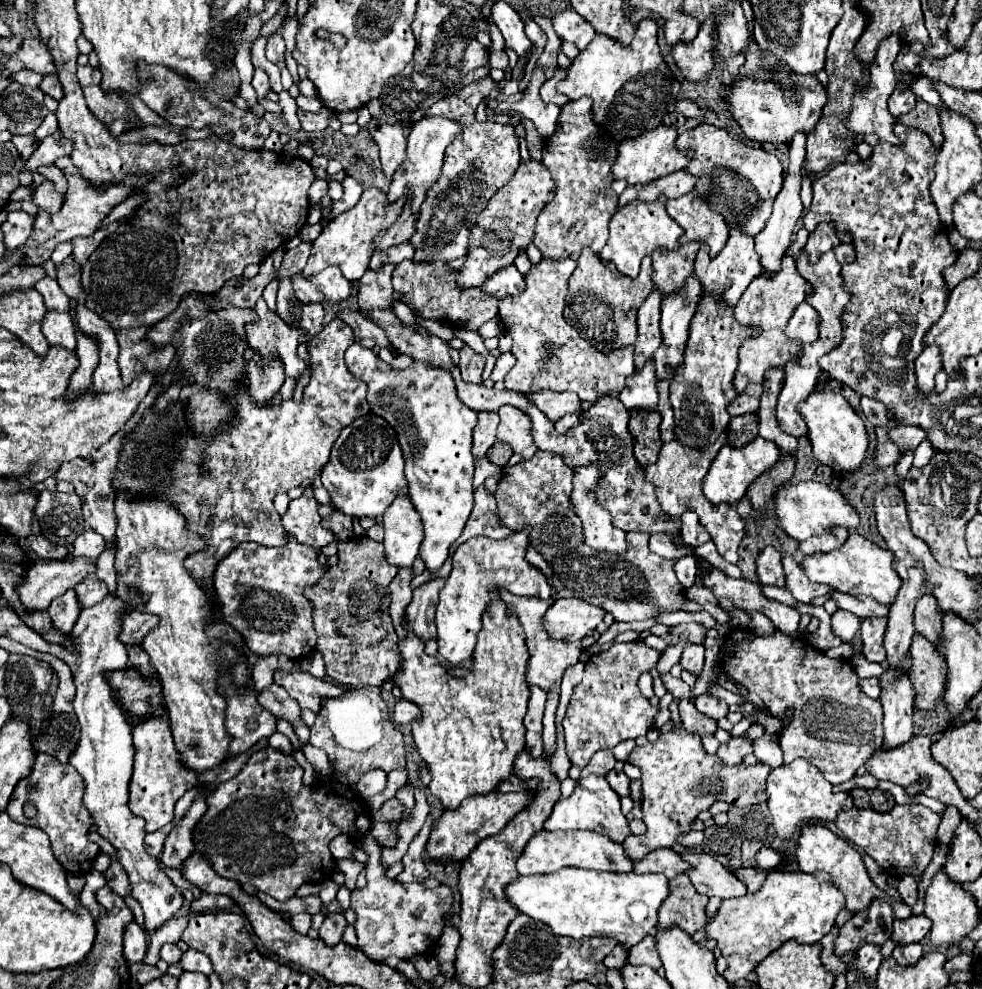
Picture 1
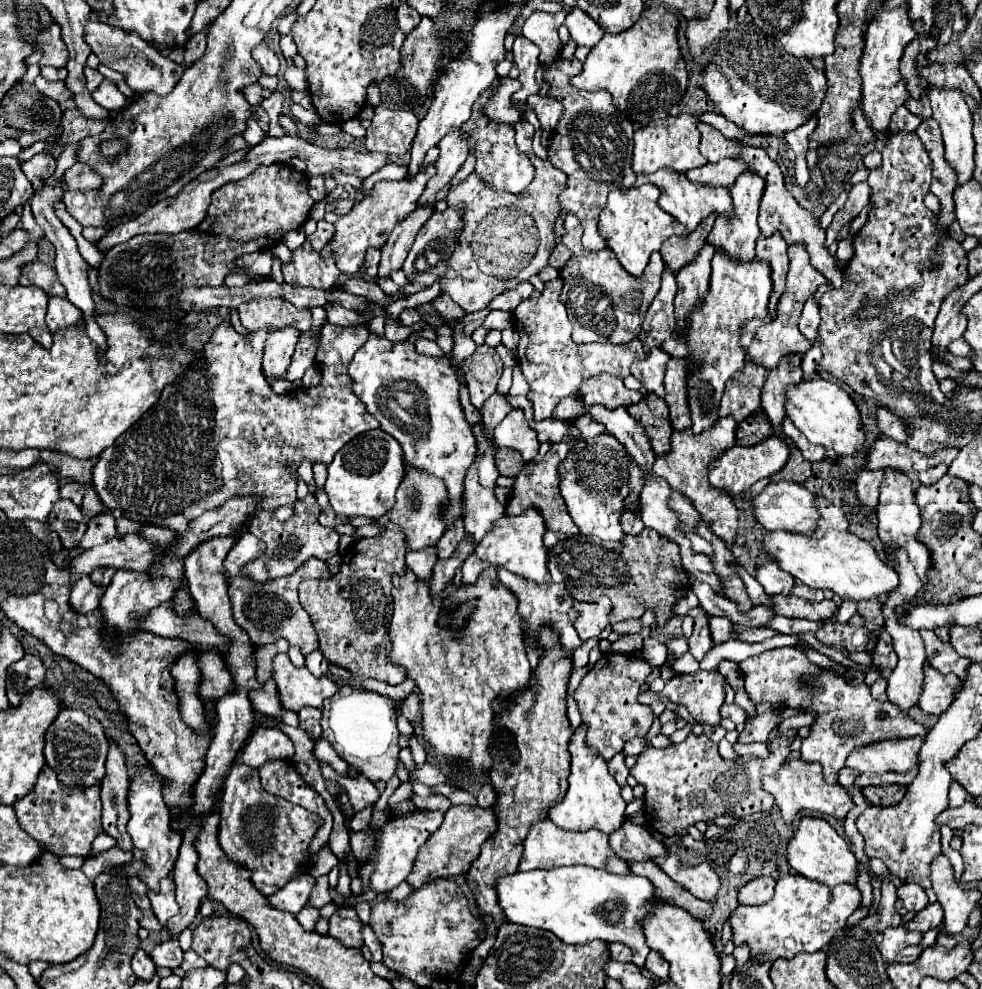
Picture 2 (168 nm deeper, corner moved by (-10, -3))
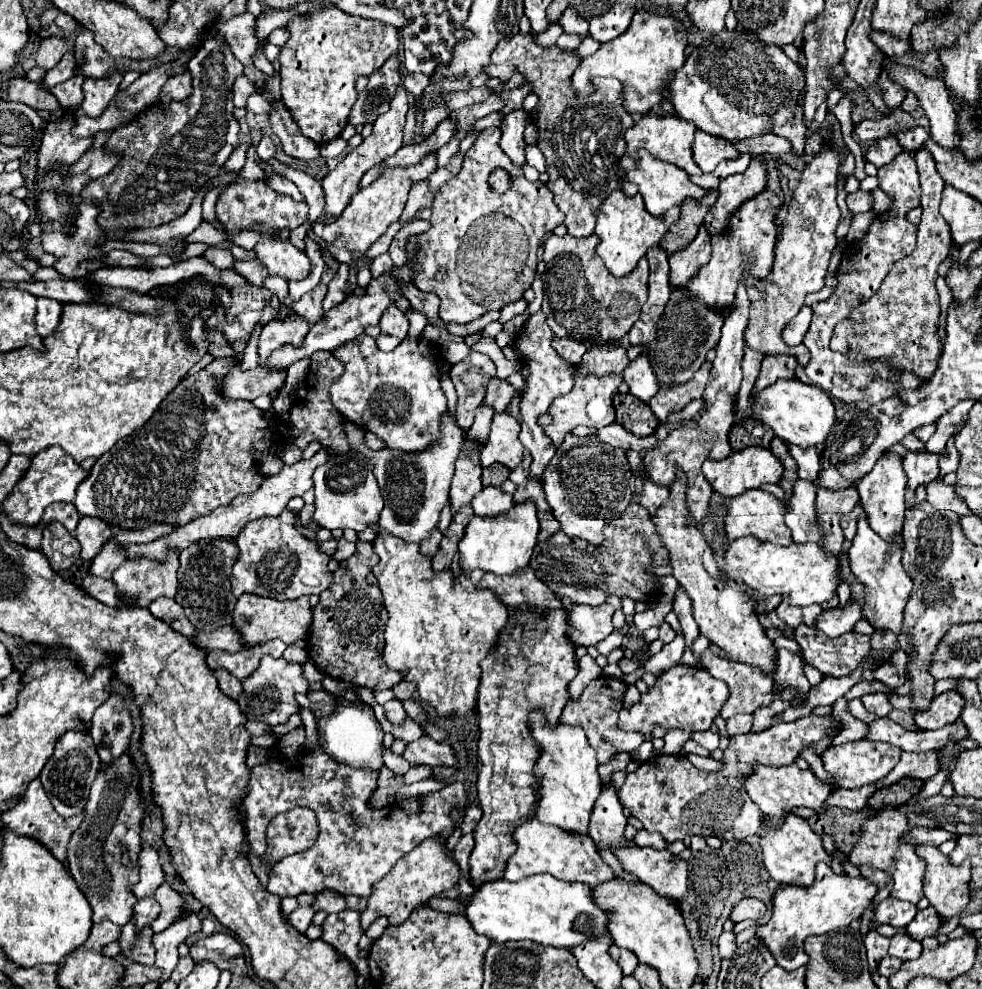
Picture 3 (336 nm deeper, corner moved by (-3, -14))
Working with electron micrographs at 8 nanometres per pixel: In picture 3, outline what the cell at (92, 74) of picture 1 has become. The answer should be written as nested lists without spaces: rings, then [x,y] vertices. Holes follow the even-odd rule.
[[[76,75],[76,77],[72,77],[72,79],[57,84],[52,88],[47,87],[42,80],[38,83],[58,99],[60,107],[64,110],[76,107],[76,105],[82,103],[82,99],[84,99],[84,95],[82,95],[82,81],[84,81],[84,77]]]

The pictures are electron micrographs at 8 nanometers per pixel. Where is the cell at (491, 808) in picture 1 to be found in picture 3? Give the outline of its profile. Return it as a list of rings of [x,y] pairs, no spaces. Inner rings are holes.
[[[438,837],[424,841],[414,851],[410,851],[400,859],[394,865],[394,871],[386,875],[386,879],[374,883],[368,907],[362,911],[362,929],[366,931],[378,917],[386,917],[390,925],[404,923],[416,907],[426,905],[434,895],[442,895],[454,889],[458,879],[460,879],[460,867],[456,865],[452,853],[444,851],[444,841],[440,841]]]

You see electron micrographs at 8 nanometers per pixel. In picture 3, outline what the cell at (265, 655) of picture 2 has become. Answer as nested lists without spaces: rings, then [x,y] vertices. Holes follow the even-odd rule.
[[[244,649],[238,653],[226,653],[226,651],[208,651],[206,655],[206,663],[216,669],[216,667],[224,667],[226,671],[230,671],[236,679],[246,679],[260,663],[260,649]]]

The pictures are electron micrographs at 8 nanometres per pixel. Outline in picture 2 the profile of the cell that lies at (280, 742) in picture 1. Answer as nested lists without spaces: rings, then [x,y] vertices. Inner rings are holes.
[[[263,726],[257,728],[245,744],[241,760],[253,768],[259,768],[259,764],[265,764],[269,760],[291,760],[293,754],[293,740],[285,732],[279,728]]]

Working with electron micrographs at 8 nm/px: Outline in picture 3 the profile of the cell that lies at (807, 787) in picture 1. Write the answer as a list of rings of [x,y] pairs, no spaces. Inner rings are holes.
[[[756,763],[752,767],[752,773],[744,779],[744,787],[750,799],[760,807],[760,811],[772,817],[782,817],[786,811],[794,807],[812,807],[820,811],[830,795],[828,783],[822,783],[810,769],[800,769],[796,763],[786,767],[766,767]]]

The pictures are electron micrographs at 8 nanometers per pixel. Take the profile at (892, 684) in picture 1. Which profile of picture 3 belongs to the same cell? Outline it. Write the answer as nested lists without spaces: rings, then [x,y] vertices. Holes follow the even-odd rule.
[[[866,513],[858,519],[858,531],[848,549],[850,571],[864,585],[864,615],[876,629],[890,629],[896,635],[902,631],[904,621],[904,605],[908,603],[912,591],[912,579],[906,575],[902,567],[902,543],[886,543],[878,533],[874,533],[868,525]]]

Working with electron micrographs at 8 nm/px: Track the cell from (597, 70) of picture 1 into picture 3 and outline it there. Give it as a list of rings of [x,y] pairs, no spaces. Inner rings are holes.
[[[640,9],[632,17],[630,29],[626,33],[602,43],[594,55],[582,59],[572,75],[572,87],[578,91],[578,95],[590,95],[594,91],[594,87],[590,85],[592,77],[616,77],[624,85],[624,109],[628,113],[646,115],[664,99],[662,93],[674,79],[674,73],[684,65],[686,37],[688,31],[678,19]]]

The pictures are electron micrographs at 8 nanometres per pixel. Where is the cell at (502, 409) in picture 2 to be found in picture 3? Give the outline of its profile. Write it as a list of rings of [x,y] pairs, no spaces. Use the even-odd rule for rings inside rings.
[[[494,377],[494,379],[490,379],[490,383],[488,383],[484,403],[486,403],[486,405],[492,405],[496,413],[502,413],[502,411],[506,411],[506,405],[510,403],[512,397],[514,397],[514,387],[512,387],[506,379]]]

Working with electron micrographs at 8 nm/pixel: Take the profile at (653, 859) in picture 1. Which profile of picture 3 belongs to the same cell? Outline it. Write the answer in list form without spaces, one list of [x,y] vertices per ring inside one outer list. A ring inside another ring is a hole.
[[[614,781],[602,785],[602,793],[594,803],[594,811],[590,815],[590,837],[596,841],[598,849],[618,849],[618,847],[634,847],[634,841],[622,837],[626,827],[626,817],[622,813],[622,805],[618,801]]]

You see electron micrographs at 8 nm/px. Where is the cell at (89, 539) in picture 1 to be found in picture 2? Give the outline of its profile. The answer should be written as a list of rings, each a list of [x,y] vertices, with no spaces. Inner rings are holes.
[[[101,514],[97,520],[91,520],[89,522],[89,528],[81,540],[81,548],[87,550],[87,548],[93,548],[97,544],[103,544],[107,540],[111,540],[115,536],[115,520],[111,514]]]

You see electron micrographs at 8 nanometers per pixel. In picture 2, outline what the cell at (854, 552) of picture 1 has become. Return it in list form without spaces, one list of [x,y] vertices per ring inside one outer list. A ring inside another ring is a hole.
[[[827,530],[821,540],[805,534],[791,532],[771,532],[763,540],[763,548],[777,560],[781,570],[789,572],[793,578],[801,580],[809,588],[829,588],[843,600],[871,600],[877,598],[885,602],[885,596],[897,588],[897,572],[885,560],[879,558],[877,550],[863,538],[851,532]]]

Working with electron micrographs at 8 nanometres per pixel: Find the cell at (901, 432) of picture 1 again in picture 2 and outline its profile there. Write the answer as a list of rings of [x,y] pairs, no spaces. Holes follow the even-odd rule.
[[[879,438],[869,450],[869,462],[865,468],[877,470],[877,468],[891,466],[891,468],[899,468],[901,472],[911,472],[911,470],[921,472],[939,462],[949,466],[958,452],[957,448],[945,448],[941,452],[933,452],[933,456],[921,456],[921,452],[909,450],[903,442]]]

